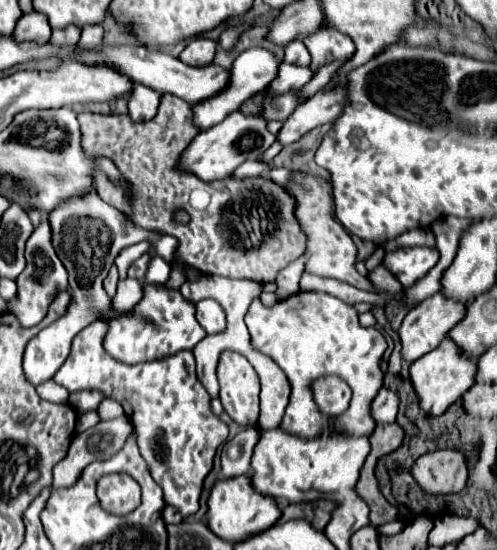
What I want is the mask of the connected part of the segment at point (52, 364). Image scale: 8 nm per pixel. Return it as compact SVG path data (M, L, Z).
M88 195L86 199L72 199L72 203L64 203L64 207L56 207L50 213L50 229L52 229L52 245L56 249L56 255L60 257L60 261L68 271L72 301L66 309L66 315L62 315L50 327L42 329L34 339L30 339L26 347L22 367L26 379L34 387L38 387L44 381L50 381L56 375L56 371L66 361L70 353L70 343L78 331L82 331L86 325L96 321L102 313L110 313L110 317L116 317L116 313L110 311L110 297L102 289L102 279L106 277L108 269L112 267L114 259L124 247L148 239L156 255L160 255L168 265L174 263L176 249L178 249L178 239L174 239L172 235L144 231L138 225L130 227L130 223L122 219L122 213L112 205L104 203L98 195Z

